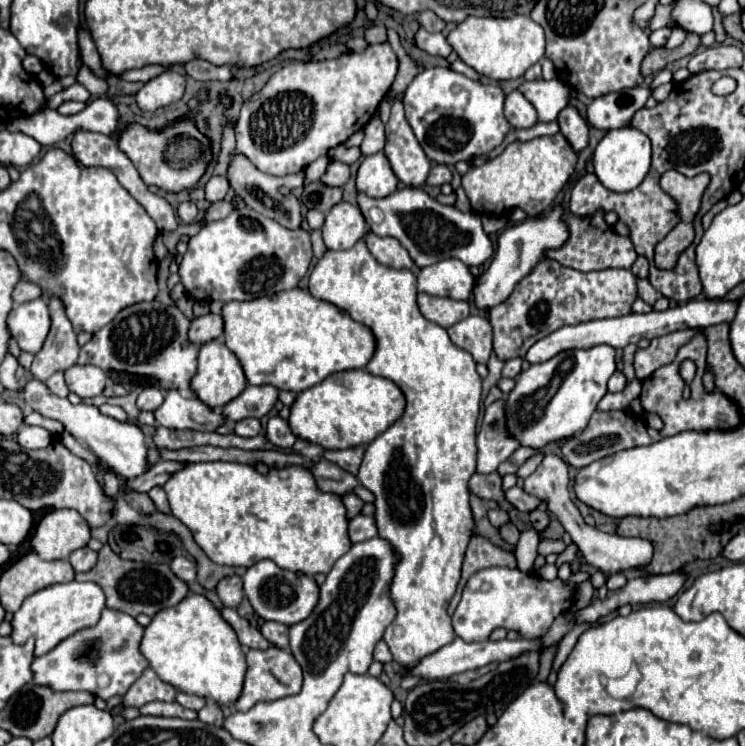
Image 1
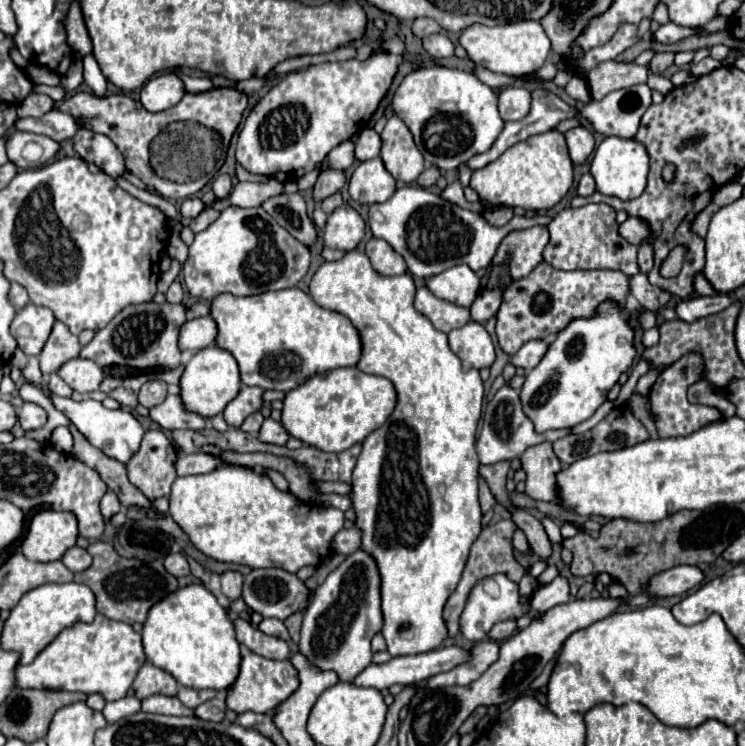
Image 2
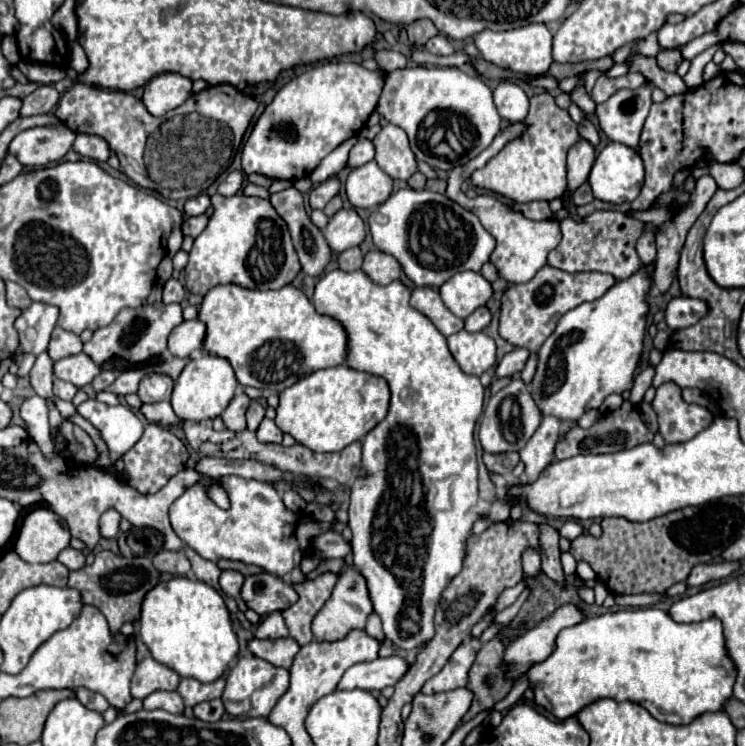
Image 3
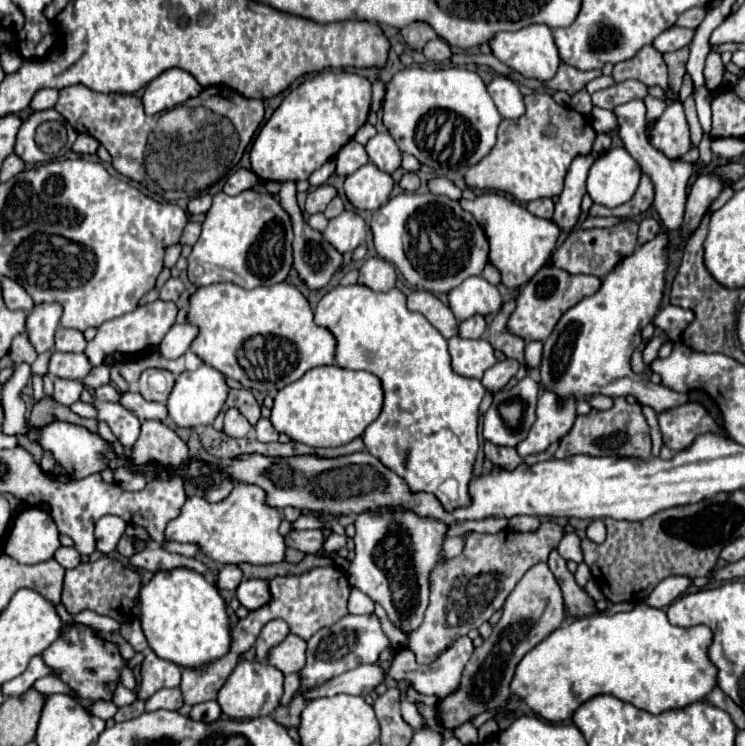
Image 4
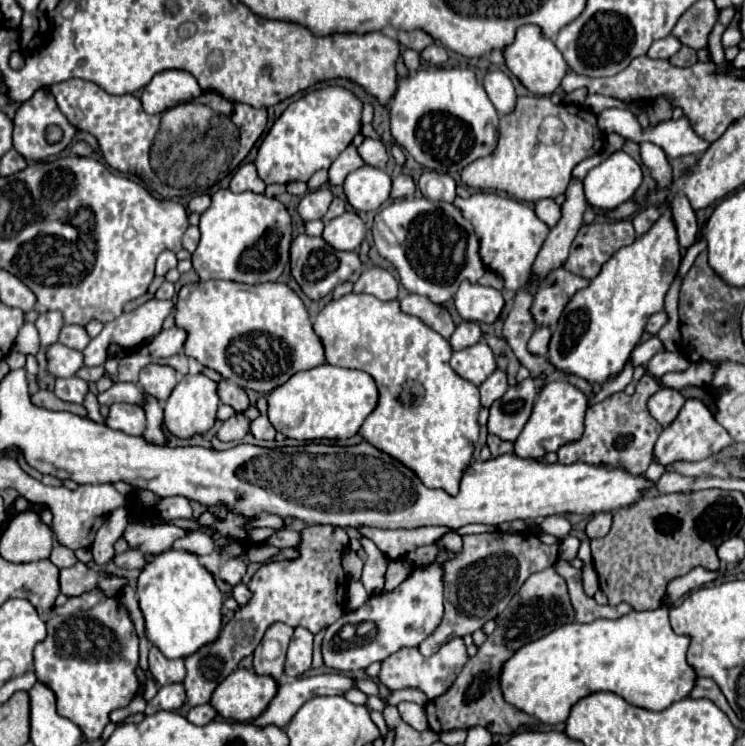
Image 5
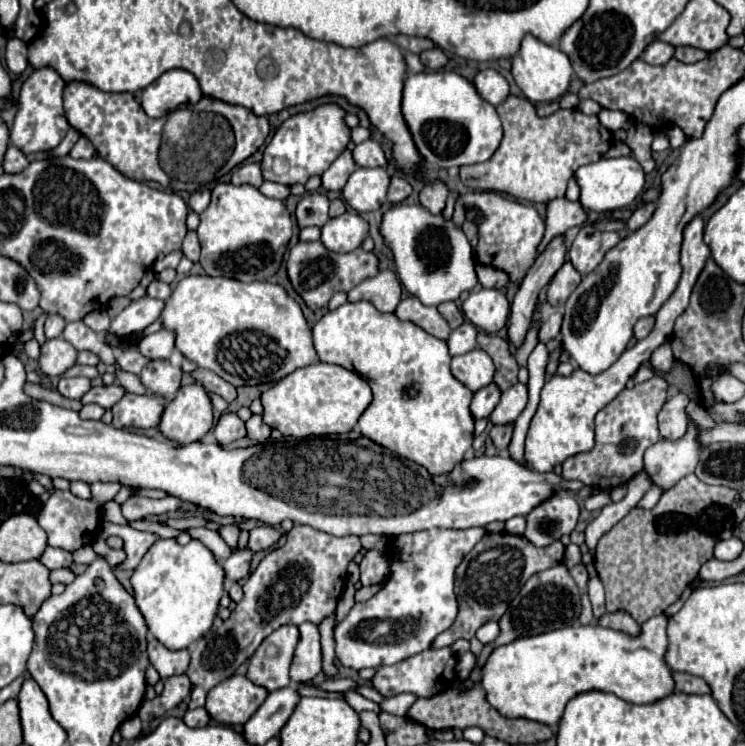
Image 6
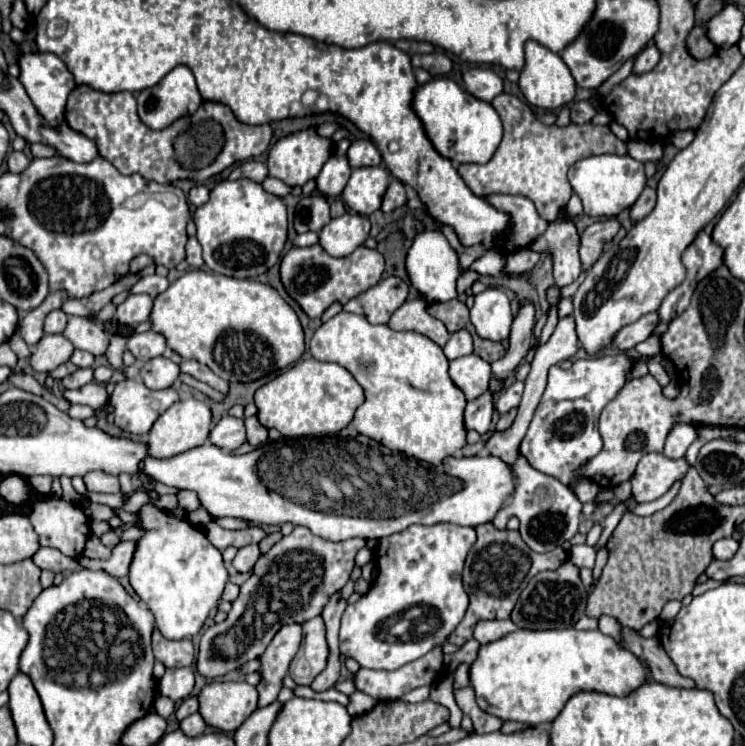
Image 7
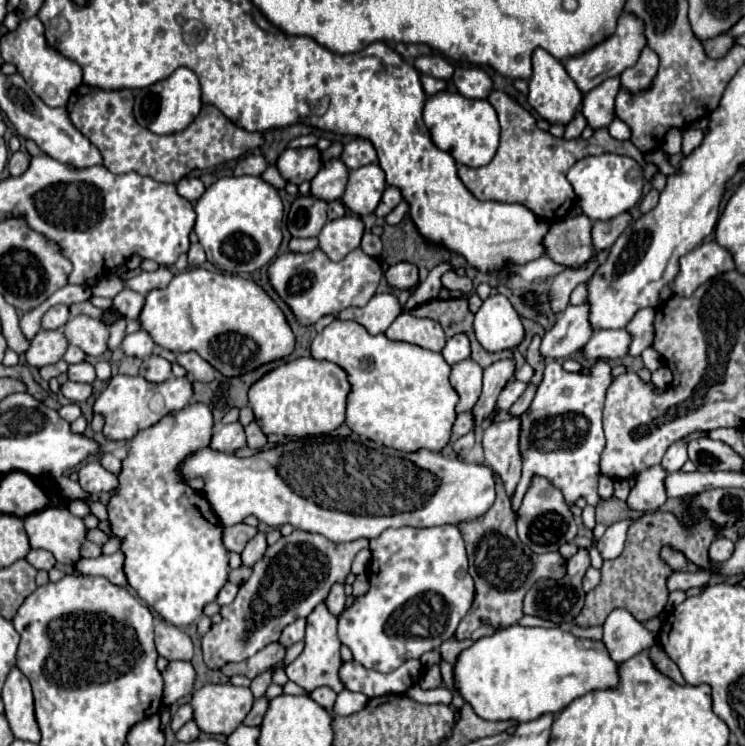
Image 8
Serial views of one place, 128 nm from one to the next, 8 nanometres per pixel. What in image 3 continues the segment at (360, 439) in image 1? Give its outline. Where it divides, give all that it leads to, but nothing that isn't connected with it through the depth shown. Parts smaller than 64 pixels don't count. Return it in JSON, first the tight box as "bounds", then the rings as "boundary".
{"bounds":[276,366,390,452],"boundary":[[[348,366],[324,368],[304,376],[280,394],[276,426],[314,452],[338,452],[362,440],[386,416],[388,402],[390,390],[384,378]]]}

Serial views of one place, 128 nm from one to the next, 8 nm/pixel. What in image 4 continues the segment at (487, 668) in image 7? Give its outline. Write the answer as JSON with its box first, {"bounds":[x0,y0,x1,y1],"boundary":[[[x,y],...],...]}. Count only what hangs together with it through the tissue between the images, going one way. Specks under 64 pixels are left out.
{"bounds":[510,604,716,722],"boundary":[[[636,604],[630,612],[618,612],[614,616],[596,614],[556,628],[520,660],[510,682],[510,690],[512,696],[520,698],[536,716],[548,722],[562,722],[572,718],[582,702],[598,694],[612,694],[640,710],[660,714],[700,702],[716,686],[716,668],[712,668],[706,654],[710,642],[712,630],[708,626],[700,624],[692,628],[678,628],[668,622],[664,610],[652,608],[648,604]]]}

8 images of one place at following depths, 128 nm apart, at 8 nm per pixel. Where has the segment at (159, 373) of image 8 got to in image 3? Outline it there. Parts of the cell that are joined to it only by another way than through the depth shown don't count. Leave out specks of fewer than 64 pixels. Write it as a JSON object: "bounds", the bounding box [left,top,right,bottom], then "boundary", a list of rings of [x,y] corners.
{"bounds":[138,372,174,402],"boundary":[[[152,372],[152,374],[146,374],[140,380],[138,396],[140,396],[142,402],[162,402],[162,400],[170,400],[172,386],[174,386],[174,380],[170,376]]]}

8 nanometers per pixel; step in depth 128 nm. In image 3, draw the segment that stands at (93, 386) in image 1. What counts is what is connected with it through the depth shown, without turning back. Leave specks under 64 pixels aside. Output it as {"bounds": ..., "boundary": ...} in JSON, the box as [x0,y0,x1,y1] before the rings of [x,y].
{"bounds":[54,352,100,388],"boundary":[[[84,352],[74,354],[74,356],[66,356],[58,362],[54,362],[56,378],[72,382],[78,388],[88,386],[94,380],[94,376],[98,376],[98,372],[100,372],[98,366]]]}

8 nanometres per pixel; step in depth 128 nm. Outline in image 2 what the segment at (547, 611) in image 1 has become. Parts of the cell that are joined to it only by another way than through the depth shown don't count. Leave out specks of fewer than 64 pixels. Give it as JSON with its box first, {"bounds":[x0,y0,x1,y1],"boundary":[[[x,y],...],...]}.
{"bounds":[460,574,528,642],"boundary":[[[496,574],[490,576],[488,580],[482,580],[474,590],[472,596],[468,598],[468,604],[460,616],[460,628],[462,628],[462,636],[466,636],[470,642],[480,642],[488,638],[490,628],[496,622],[508,620],[508,618],[520,618],[522,614],[528,612],[528,604],[522,606],[520,604],[520,594],[518,594],[518,584],[514,584],[512,580],[508,580],[504,574]]]}

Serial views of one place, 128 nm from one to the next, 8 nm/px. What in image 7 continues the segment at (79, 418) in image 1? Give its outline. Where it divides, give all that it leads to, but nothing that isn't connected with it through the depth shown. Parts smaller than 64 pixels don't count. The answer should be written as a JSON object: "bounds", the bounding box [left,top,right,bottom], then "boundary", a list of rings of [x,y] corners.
{"bounds":[110,380,180,434],"boundary":[[[122,380],[110,396],[114,424],[128,434],[146,434],[158,416],[168,410],[180,396],[176,388],[150,390],[138,380]]]}

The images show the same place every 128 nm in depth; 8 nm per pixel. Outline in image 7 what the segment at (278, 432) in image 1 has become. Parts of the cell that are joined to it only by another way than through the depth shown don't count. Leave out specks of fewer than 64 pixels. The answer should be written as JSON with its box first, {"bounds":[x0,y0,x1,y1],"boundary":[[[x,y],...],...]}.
{"bounds":[246,416,268,448],"boundary":[[[256,416],[246,418],[246,434],[248,434],[248,444],[252,444],[254,448],[268,442],[268,430],[258,422]]]}

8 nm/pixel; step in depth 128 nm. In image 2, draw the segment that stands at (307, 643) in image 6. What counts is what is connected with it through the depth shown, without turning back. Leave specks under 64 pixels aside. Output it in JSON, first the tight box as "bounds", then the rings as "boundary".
{"bounds":[234,620,290,660],"boundary":[[[236,620],[234,624],[236,624],[238,642],[244,644],[248,650],[252,650],[264,658],[272,658],[272,660],[288,660],[290,658],[290,646],[284,640],[260,632],[246,620]]]}

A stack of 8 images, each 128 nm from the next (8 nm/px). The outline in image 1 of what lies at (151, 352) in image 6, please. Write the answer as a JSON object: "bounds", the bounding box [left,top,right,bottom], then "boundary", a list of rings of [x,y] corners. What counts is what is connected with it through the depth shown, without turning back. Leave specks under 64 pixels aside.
{"bounds":[188,314,224,346],"boundary":[[[206,314],[200,318],[194,318],[190,322],[190,330],[188,330],[188,340],[196,346],[202,346],[214,338],[220,338],[224,332],[224,322],[222,316],[216,314]]]}

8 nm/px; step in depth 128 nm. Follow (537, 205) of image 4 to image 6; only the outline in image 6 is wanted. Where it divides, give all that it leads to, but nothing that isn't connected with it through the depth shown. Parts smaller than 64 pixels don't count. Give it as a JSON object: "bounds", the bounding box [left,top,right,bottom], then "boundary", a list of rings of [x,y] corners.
{"bounds":[538,198,588,254],"boundary":[[[566,198],[548,202],[548,218],[546,218],[546,234],[538,246],[538,254],[548,246],[554,236],[564,234],[572,226],[582,226],[588,222],[588,214],[584,212],[580,202],[570,202]]]}

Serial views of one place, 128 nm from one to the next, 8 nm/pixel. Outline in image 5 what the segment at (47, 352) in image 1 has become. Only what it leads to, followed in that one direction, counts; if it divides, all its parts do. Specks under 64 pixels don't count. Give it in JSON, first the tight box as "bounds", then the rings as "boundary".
{"bounds":[60,326,90,350],"boundary":[[[64,326],[60,332],[60,342],[74,350],[84,350],[90,342],[90,336],[84,326]]]}

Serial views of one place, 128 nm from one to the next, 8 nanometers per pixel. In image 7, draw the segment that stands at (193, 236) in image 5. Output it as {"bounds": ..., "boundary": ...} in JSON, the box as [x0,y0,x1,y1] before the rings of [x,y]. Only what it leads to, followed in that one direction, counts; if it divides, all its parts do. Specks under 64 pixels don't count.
{"bounds":[186,238,204,268],"boundary":[[[190,238],[188,244],[186,244],[186,262],[188,262],[192,268],[202,268],[202,266],[204,266],[202,248],[200,248],[200,242],[198,242],[196,238]]]}

